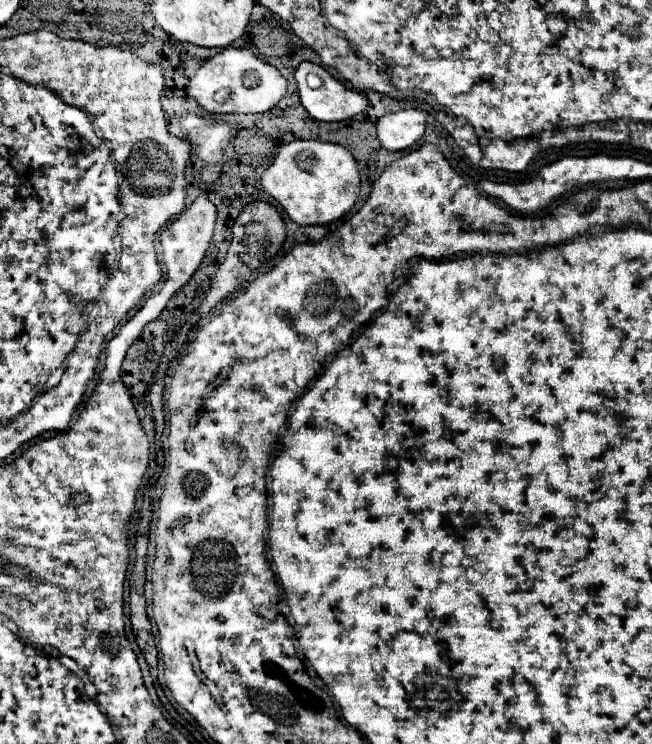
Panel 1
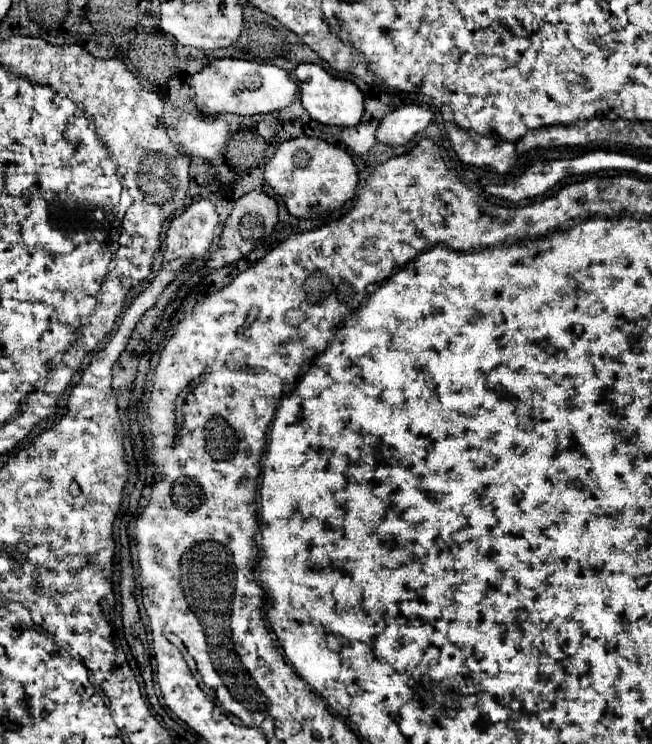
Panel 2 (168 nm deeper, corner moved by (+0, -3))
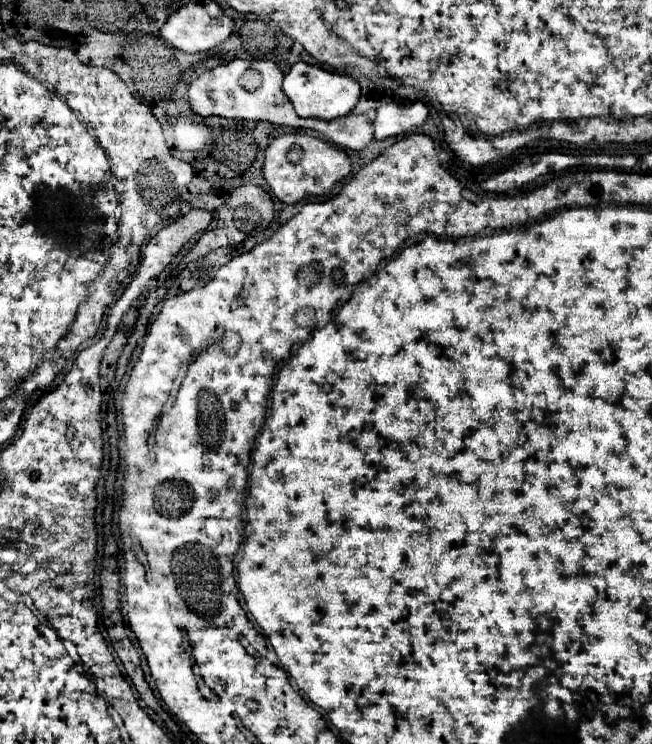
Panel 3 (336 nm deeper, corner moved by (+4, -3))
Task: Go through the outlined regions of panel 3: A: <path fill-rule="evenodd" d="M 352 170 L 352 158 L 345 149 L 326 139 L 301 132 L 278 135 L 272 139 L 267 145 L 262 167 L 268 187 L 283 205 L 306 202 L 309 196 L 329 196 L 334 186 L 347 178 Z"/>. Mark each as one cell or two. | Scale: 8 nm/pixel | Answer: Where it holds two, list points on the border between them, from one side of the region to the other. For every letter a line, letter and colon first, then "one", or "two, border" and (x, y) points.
A: one

